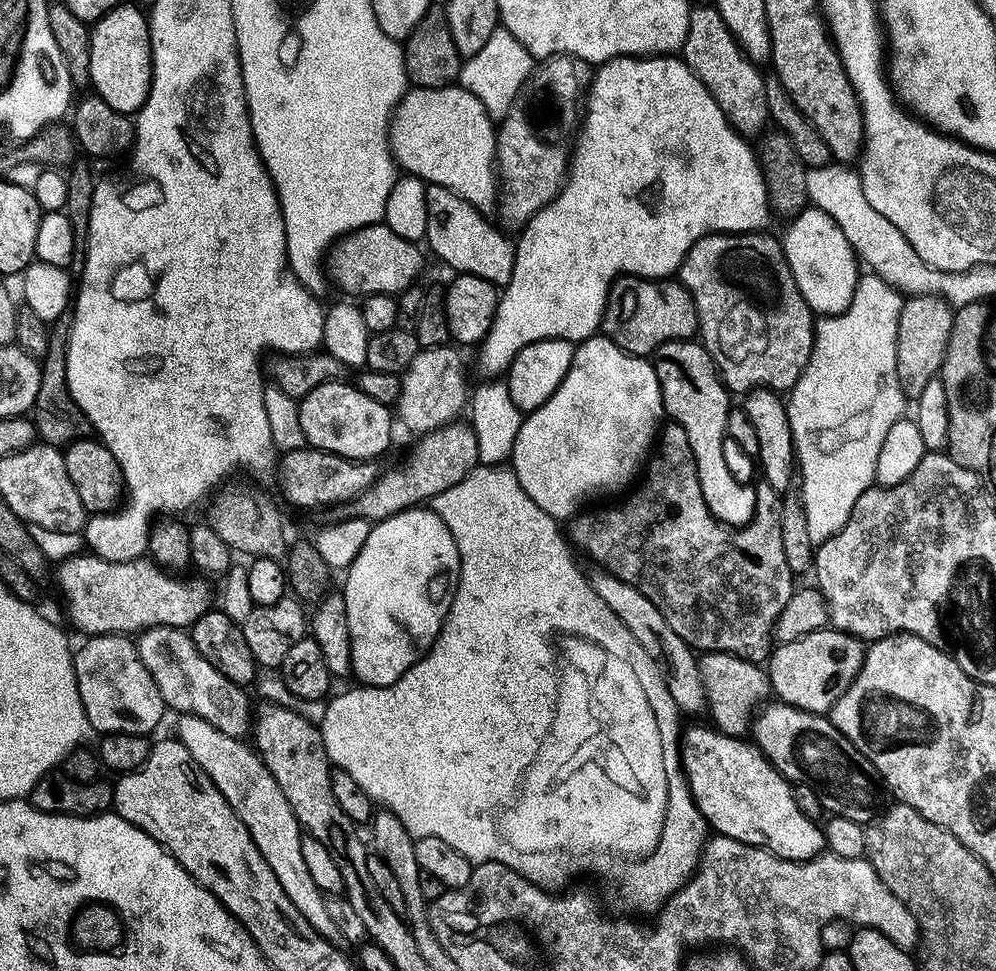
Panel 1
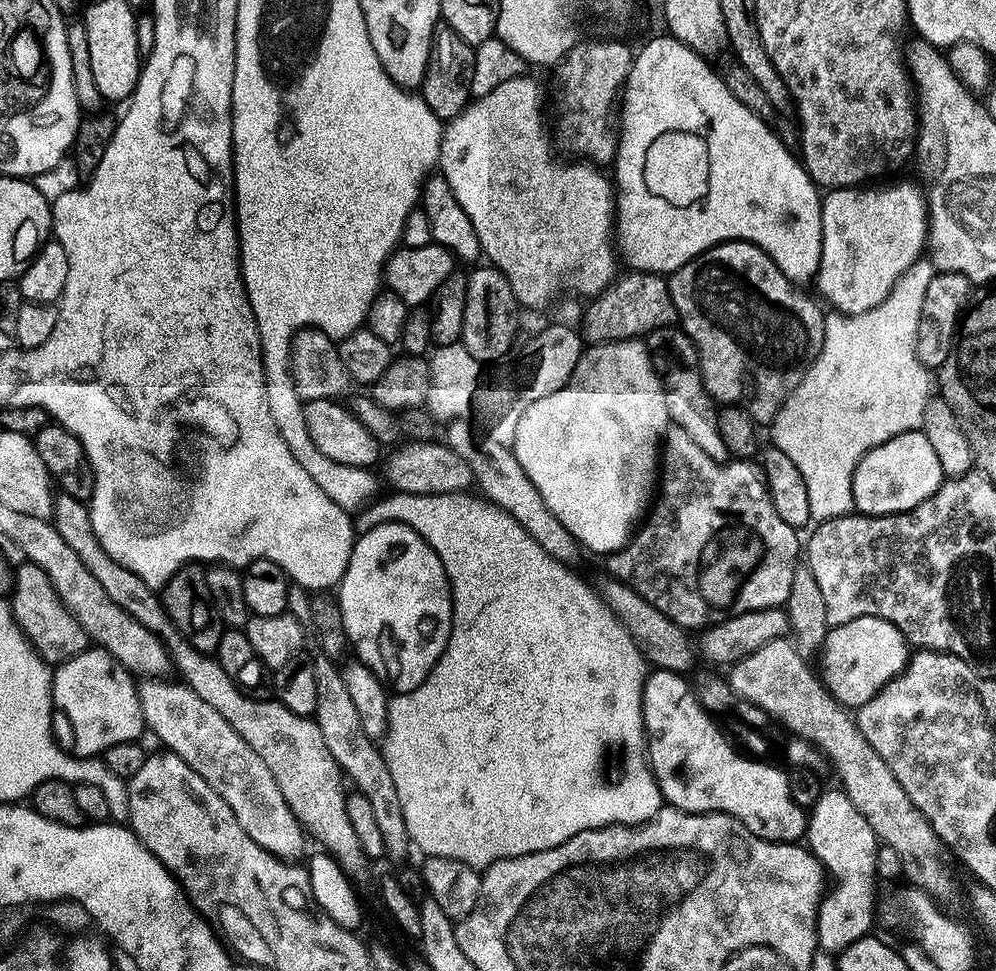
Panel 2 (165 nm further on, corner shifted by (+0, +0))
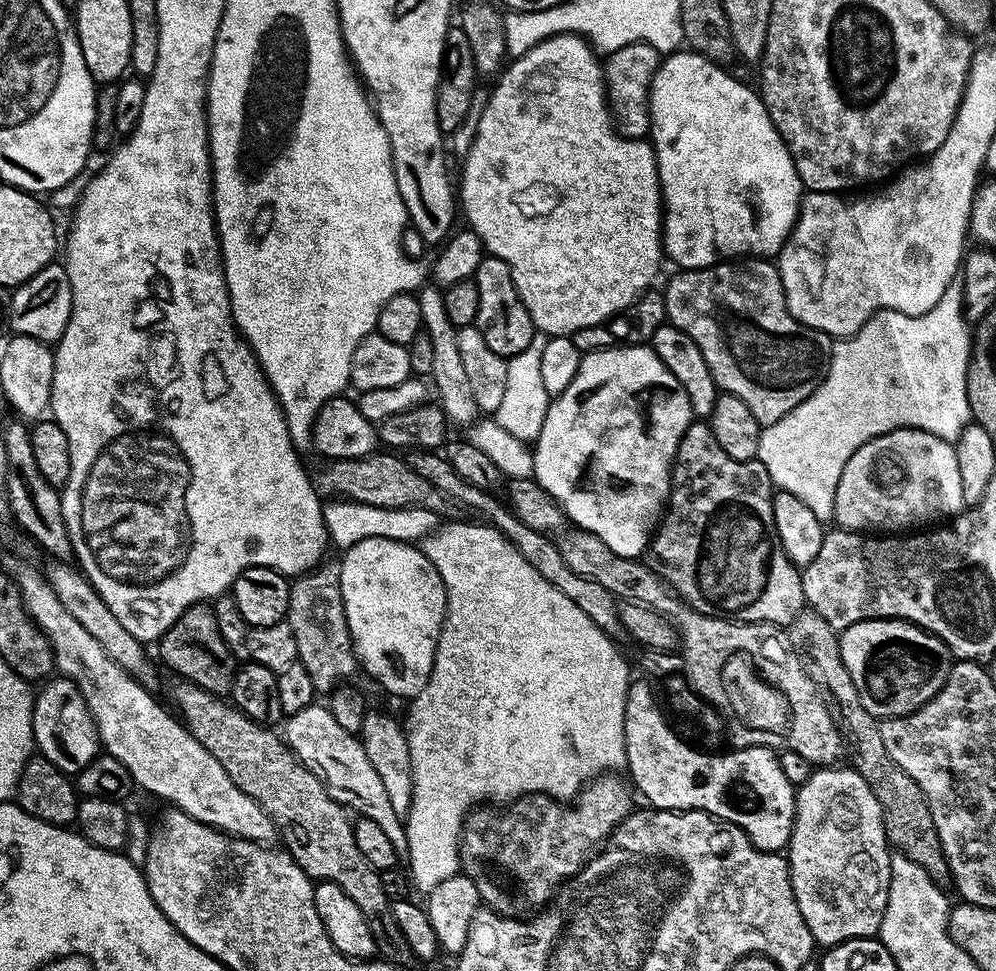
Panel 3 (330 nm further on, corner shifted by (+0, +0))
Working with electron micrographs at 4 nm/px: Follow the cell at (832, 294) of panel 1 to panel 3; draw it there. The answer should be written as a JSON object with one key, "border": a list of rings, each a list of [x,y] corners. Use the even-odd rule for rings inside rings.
{"border":[[[677,50],[671,54],[665,55],[660,62],[660,69],[652,75],[652,85],[650,86],[650,118],[652,126],[650,129],[650,140],[653,145],[673,144],[672,156],[676,159],[676,172],[672,169],[672,164],[664,158],[657,159],[658,174],[660,175],[660,196],[664,200],[664,223],[662,225],[662,243],[664,246],[665,257],[673,260],[680,270],[689,268],[708,268],[712,264],[731,261],[733,258],[772,258],[784,247],[788,236],[792,233],[792,227],[796,224],[796,217],[800,214],[800,202],[802,199],[802,185],[798,178],[798,170],[792,161],[792,155],[788,153],[788,148],[782,142],[778,130],[772,127],[772,120],[768,117],[768,109],[764,107],[763,100],[755,91],[752,92],[740,80],[735,80],[730,73],[724,72],[721,65],[707,60],[697,52],[691,50]],[[768,144],[772,147],[772,152],[768,149]],[[769,164],[772,168],[764,168]],[[777,167],[777,168],[776,168]],[[752,168],[756,171],[756,176],[747,180],[746,177],[751,174]],[[744,175],[744,176],[740,176]]]}

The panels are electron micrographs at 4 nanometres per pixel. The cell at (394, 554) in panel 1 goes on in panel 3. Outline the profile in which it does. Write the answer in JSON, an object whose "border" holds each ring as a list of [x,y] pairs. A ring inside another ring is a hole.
{"border":[[[366,538],[358,542],[353,548],[347,549],[343,553],[344,560],[339,561],[340,566],[340,588],[342,598],[345,604],[345,618],[349,626],[349,634],[352,640],[352,649],[361,669],[365,668],[382,687],[388,692],[393,692],[396,696],[405,696],[411,698],[418,695],[422,686],[432,673],[434,666],[434,654],[436,653],[436,643],[440,637],[440,631],[444,625],[444,615],[446,614],[446,590],[438,570],[434,570],[431,562],[425,558],[423,551],[415,543],[405,542],[403,540],[387,540],[386,538]]]}

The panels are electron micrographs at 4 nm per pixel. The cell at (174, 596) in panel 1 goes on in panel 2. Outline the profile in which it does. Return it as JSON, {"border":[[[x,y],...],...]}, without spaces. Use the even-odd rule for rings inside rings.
{"border":[[[27,562],[15,565],[10,607],[22,635],[32,643],[38,655],[50,666],[74,658],[90,647],[88,635],[84,633],[82,626],[78,626],[76,619],[68,613],[64,603],[57,598],[52,584],[38,565]]]}

